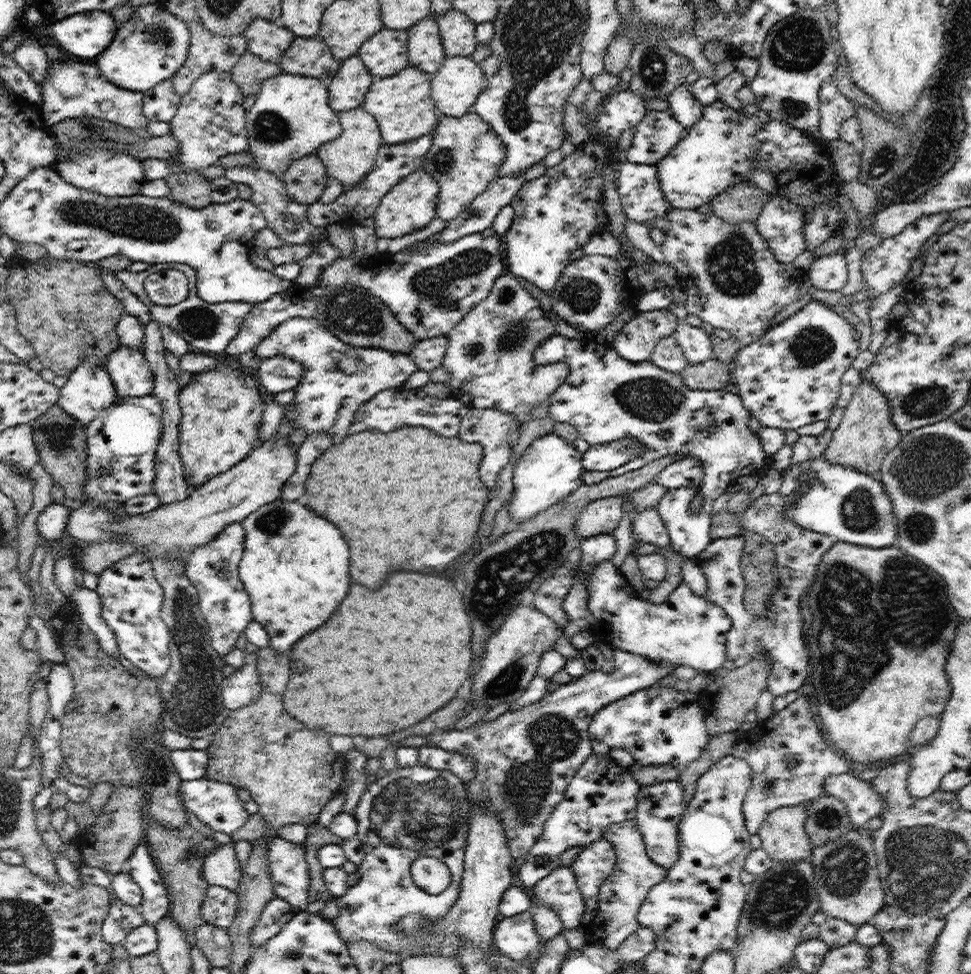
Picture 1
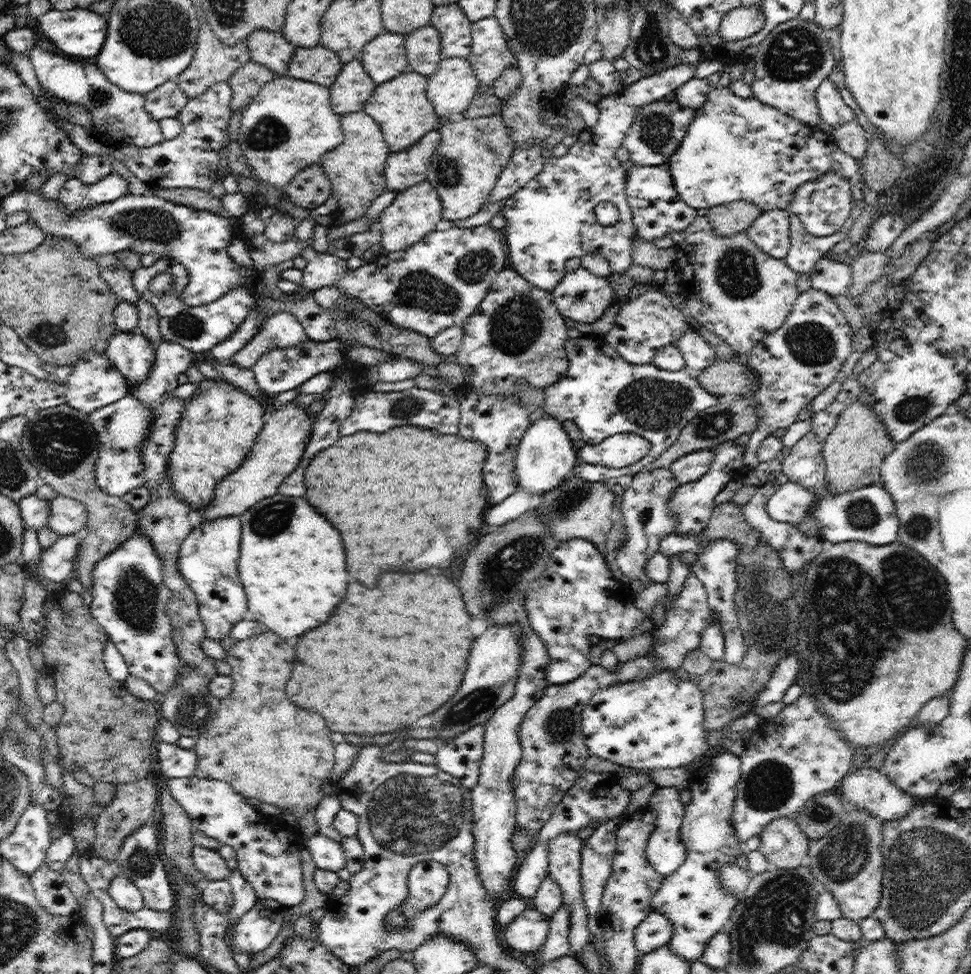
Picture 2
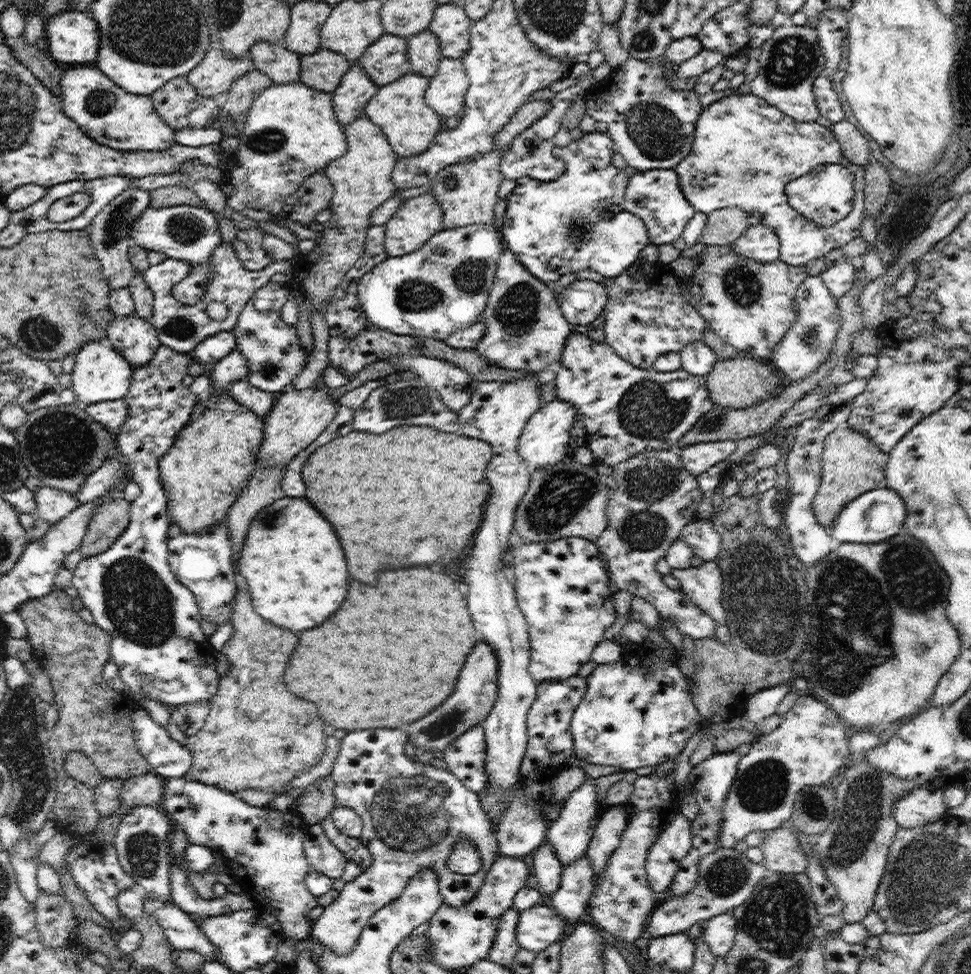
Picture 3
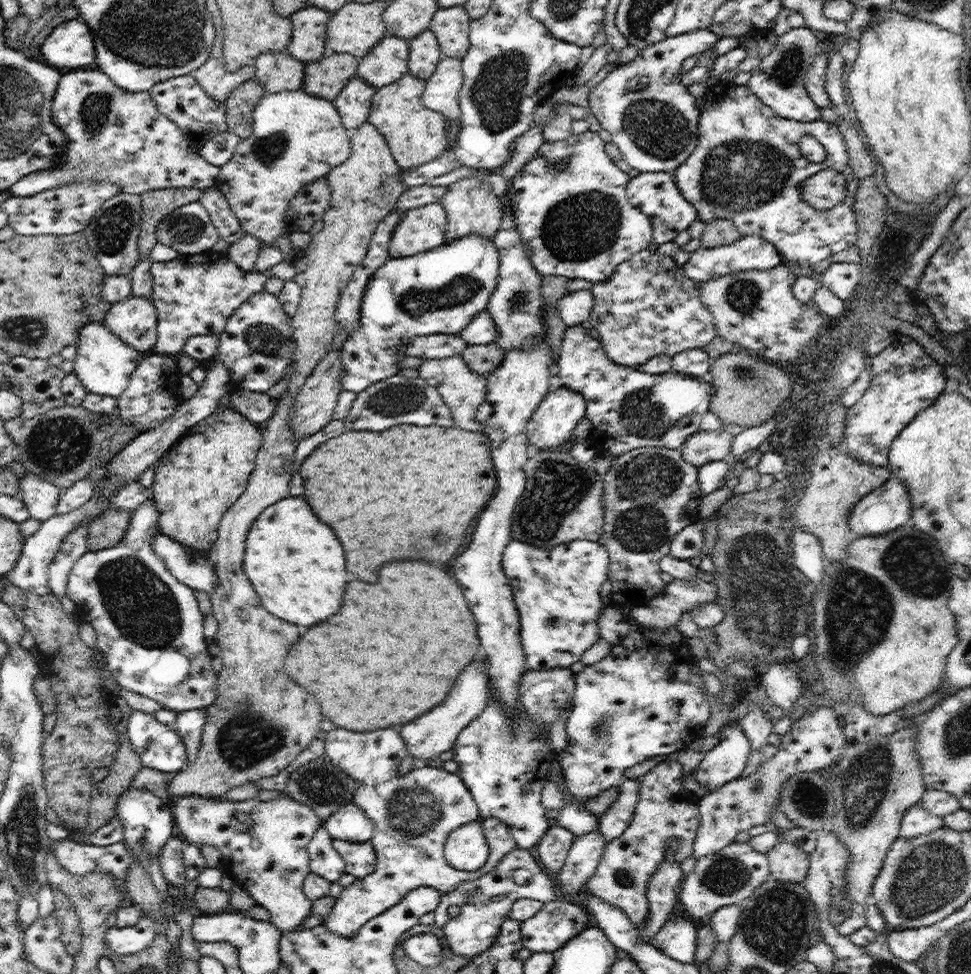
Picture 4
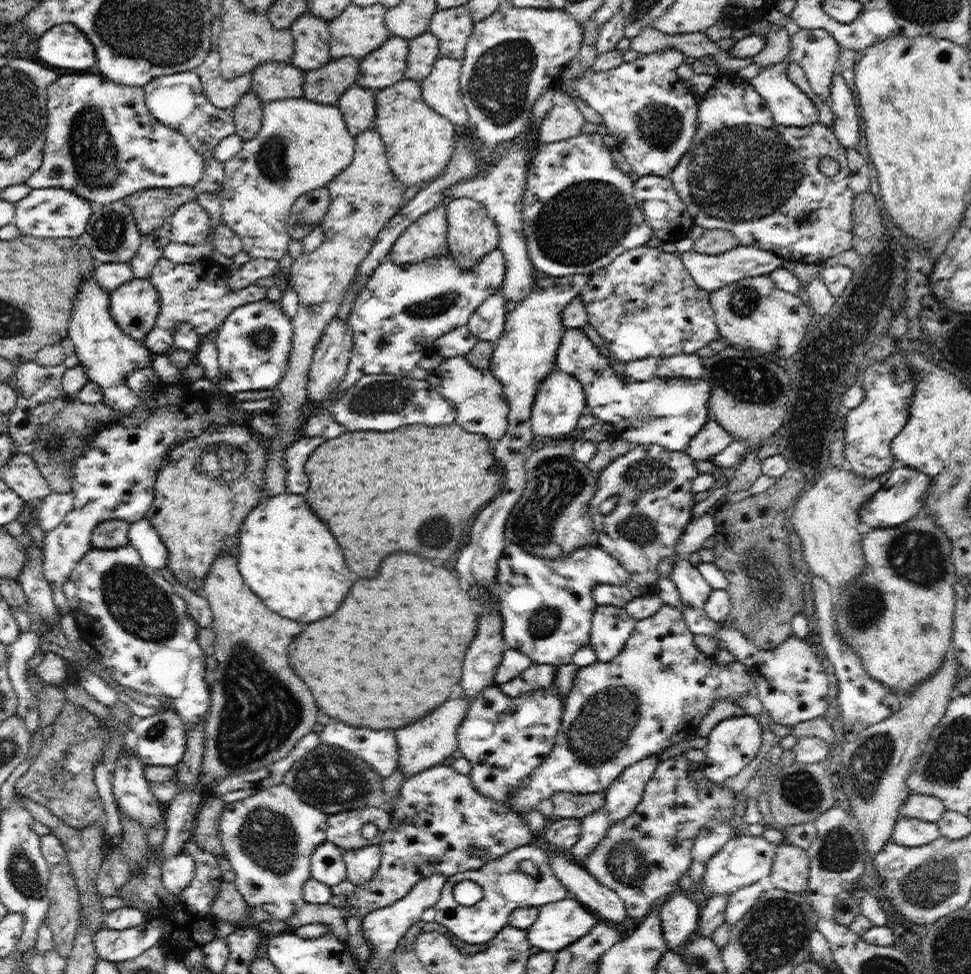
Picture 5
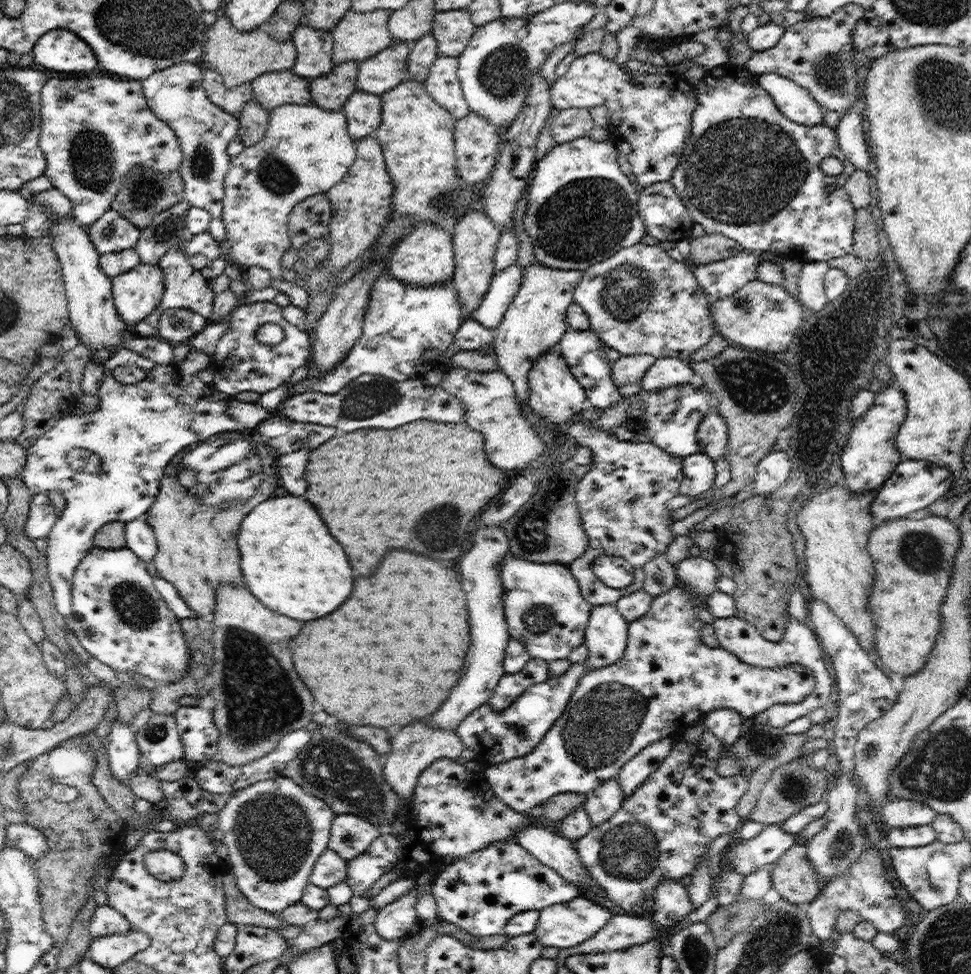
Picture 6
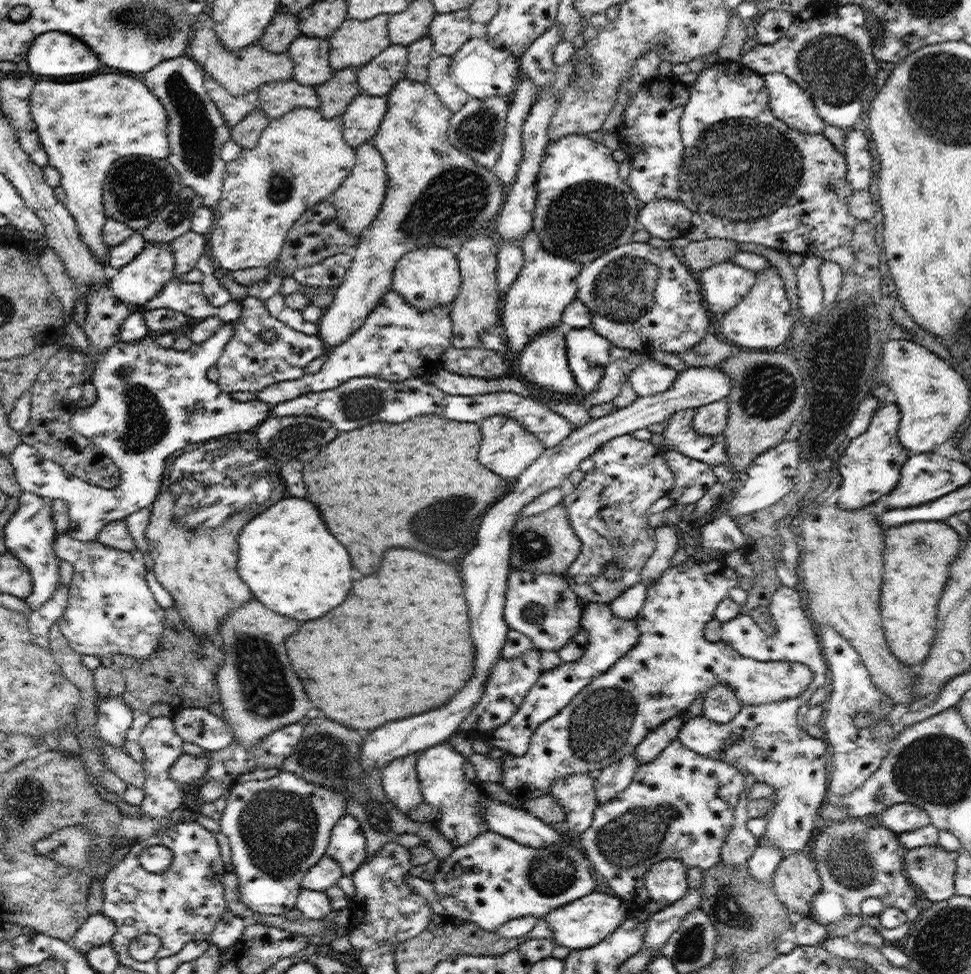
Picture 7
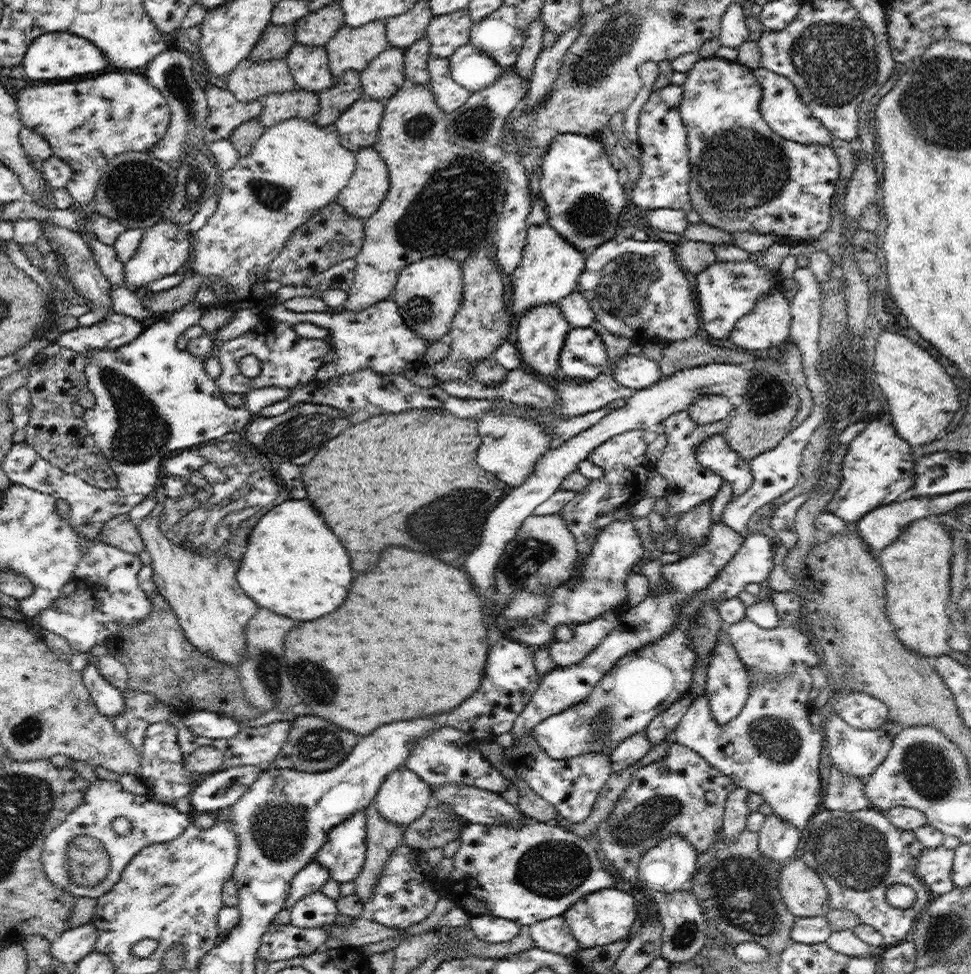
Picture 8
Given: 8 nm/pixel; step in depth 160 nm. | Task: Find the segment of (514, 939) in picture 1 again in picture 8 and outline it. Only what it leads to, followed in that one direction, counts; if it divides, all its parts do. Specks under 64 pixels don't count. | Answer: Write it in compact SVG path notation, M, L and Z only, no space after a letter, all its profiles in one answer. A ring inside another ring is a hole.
M613 887L585 894L562 914L563 921L579 942L580 948L604 946L626 938L634 920L636 920L636 916L638 916L638 905L641 897L641 893L628 893Z

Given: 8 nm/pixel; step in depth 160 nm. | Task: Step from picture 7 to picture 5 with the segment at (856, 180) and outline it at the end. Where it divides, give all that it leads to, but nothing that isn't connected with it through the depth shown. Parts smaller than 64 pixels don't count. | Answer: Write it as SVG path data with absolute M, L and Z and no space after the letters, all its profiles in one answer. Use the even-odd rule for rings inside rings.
M836 73L831 87L831 109L834 111L833 131L838 142L845 146L857 147L860 138L860 110L857 110L856 97L849 89L845 78Z

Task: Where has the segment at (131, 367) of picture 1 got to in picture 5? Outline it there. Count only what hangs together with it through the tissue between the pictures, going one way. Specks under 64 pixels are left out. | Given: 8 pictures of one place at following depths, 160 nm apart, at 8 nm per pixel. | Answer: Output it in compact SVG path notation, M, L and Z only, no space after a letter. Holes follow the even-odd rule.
M132 279L109 293L110 315L134 340L144 341L160 313L160 297L150 279Z

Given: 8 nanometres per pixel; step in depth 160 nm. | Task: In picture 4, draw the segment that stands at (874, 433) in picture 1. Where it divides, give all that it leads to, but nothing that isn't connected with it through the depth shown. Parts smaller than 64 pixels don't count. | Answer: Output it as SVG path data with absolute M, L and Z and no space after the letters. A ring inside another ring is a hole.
M842 445L820 449L811 464L811 479L805 493L796 501L793 526L798 526L815 534L823 548L826 562L841 561L847 555L847 546L852 540L848 527L849 514L863 496L871 490L882 486L892 476L886 466L874 466L862 462L850 453L842 450Z

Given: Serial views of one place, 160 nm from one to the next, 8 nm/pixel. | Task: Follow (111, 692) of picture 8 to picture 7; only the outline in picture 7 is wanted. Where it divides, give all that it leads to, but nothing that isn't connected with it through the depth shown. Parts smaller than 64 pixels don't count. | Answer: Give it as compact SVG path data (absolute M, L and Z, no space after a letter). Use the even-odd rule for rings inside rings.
M98 696L98 698L97 734L110 746L116 746L116 749L123 749L127 740L128 729L133 725L133 710L124 704L122 696Z

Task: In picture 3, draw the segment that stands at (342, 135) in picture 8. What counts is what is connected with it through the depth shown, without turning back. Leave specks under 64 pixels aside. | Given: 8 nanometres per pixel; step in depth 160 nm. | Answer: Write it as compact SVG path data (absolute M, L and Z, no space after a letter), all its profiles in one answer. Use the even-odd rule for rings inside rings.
M358 62L353 63L332 93L334 112L340 124L346 127L364 115L364 107L379 87Z

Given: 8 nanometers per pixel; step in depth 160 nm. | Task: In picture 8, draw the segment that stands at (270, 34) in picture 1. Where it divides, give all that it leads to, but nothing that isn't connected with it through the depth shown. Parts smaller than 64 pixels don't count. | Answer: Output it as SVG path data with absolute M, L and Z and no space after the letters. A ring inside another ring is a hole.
M298 86L288 92L267 94L262 103L263 109L257 119L265 128L274 126L289 118L313 119L319 111L319 95L314 91L304 90Z

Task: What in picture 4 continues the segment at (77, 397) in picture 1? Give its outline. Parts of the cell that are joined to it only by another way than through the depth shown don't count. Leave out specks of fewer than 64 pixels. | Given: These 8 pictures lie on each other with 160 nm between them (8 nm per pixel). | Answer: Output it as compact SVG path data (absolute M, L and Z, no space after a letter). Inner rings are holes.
M90 322L82 326L79 341L75 347L77 348L77 355L73 362L73 372L82 382L86 392L94 392L114 398L118 398L126 390L132 373L136 370L142 358L146 356L146 354L137 352L116 334L110 332L104 322Z

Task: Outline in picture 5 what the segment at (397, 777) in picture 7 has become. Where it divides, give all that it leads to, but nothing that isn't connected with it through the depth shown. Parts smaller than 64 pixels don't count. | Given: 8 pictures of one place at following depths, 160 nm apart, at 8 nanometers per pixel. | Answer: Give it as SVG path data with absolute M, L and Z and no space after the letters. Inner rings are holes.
M458 696L454 700L444 702L440 708L436 708L430 716L406 726L406 728L398 728L396 730L396 742L398 742L398 768L403 775L414 776L424 772L435 765L445 764L452 760L452 754L458 749L457 733L460 724L467 716L470 708L471 700Z

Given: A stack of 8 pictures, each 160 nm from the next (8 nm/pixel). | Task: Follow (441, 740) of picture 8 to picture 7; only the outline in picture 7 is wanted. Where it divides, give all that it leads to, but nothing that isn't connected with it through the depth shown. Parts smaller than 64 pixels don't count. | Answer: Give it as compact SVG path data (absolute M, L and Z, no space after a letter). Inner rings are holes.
M452 741L440 743L420 752L416 763L417 775L424 802L438 809L440 816L435 821L437 829L448 839L451 849L466 846L483 832L489 830L483 814L478 810L479 794L486 794L479 785L471 785L464 774L464 762Z

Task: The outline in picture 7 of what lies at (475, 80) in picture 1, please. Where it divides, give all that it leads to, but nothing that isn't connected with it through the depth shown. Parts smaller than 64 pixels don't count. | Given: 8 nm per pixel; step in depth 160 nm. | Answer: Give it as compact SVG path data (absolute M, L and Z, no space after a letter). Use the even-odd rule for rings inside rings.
M435 54L428 65L427 83L434 89L440 102L453 113L458 112L470 98L449 75L452 57Z

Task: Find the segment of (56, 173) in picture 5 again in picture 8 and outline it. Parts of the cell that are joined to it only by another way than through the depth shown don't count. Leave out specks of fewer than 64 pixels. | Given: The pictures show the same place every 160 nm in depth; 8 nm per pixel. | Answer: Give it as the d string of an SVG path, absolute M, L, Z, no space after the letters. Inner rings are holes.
M130 71L111 72L78 83L62 82L36 88L25 86L24 90L21 89L16 94L16 99L23 126L40 133L48 141L53 155L67 162L72 168L72 178L66 185L66 190L73 200L71 208L77 206L84 209L93 204L96 187L109 158L128 151L148 152L166 134L171 121L170 109L162 93L147 81L145 75ZM84 233L83 237L86 239L86 243L90 245L94 261L98 263L99 270L106 276L106 280L113 287L126 287L126 281L124 281L125 265L118 260L113 246L98 242L98 239L92 233Z

